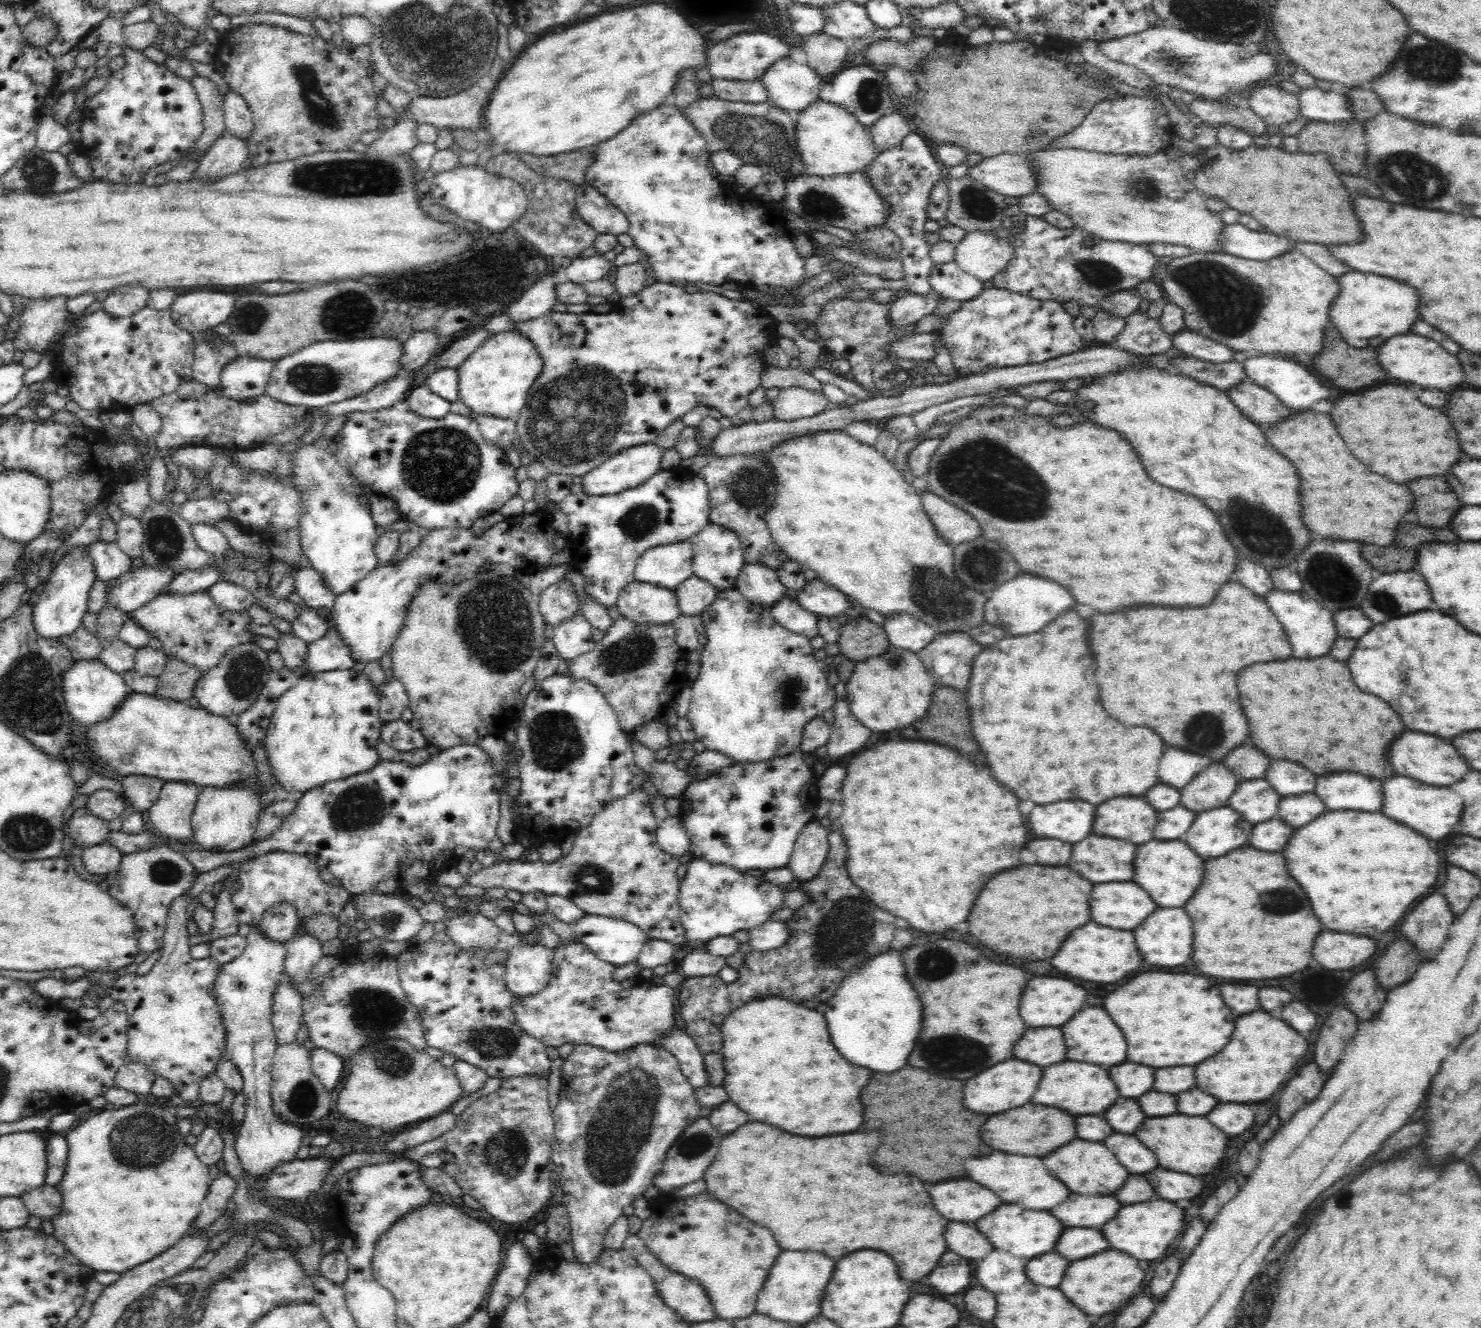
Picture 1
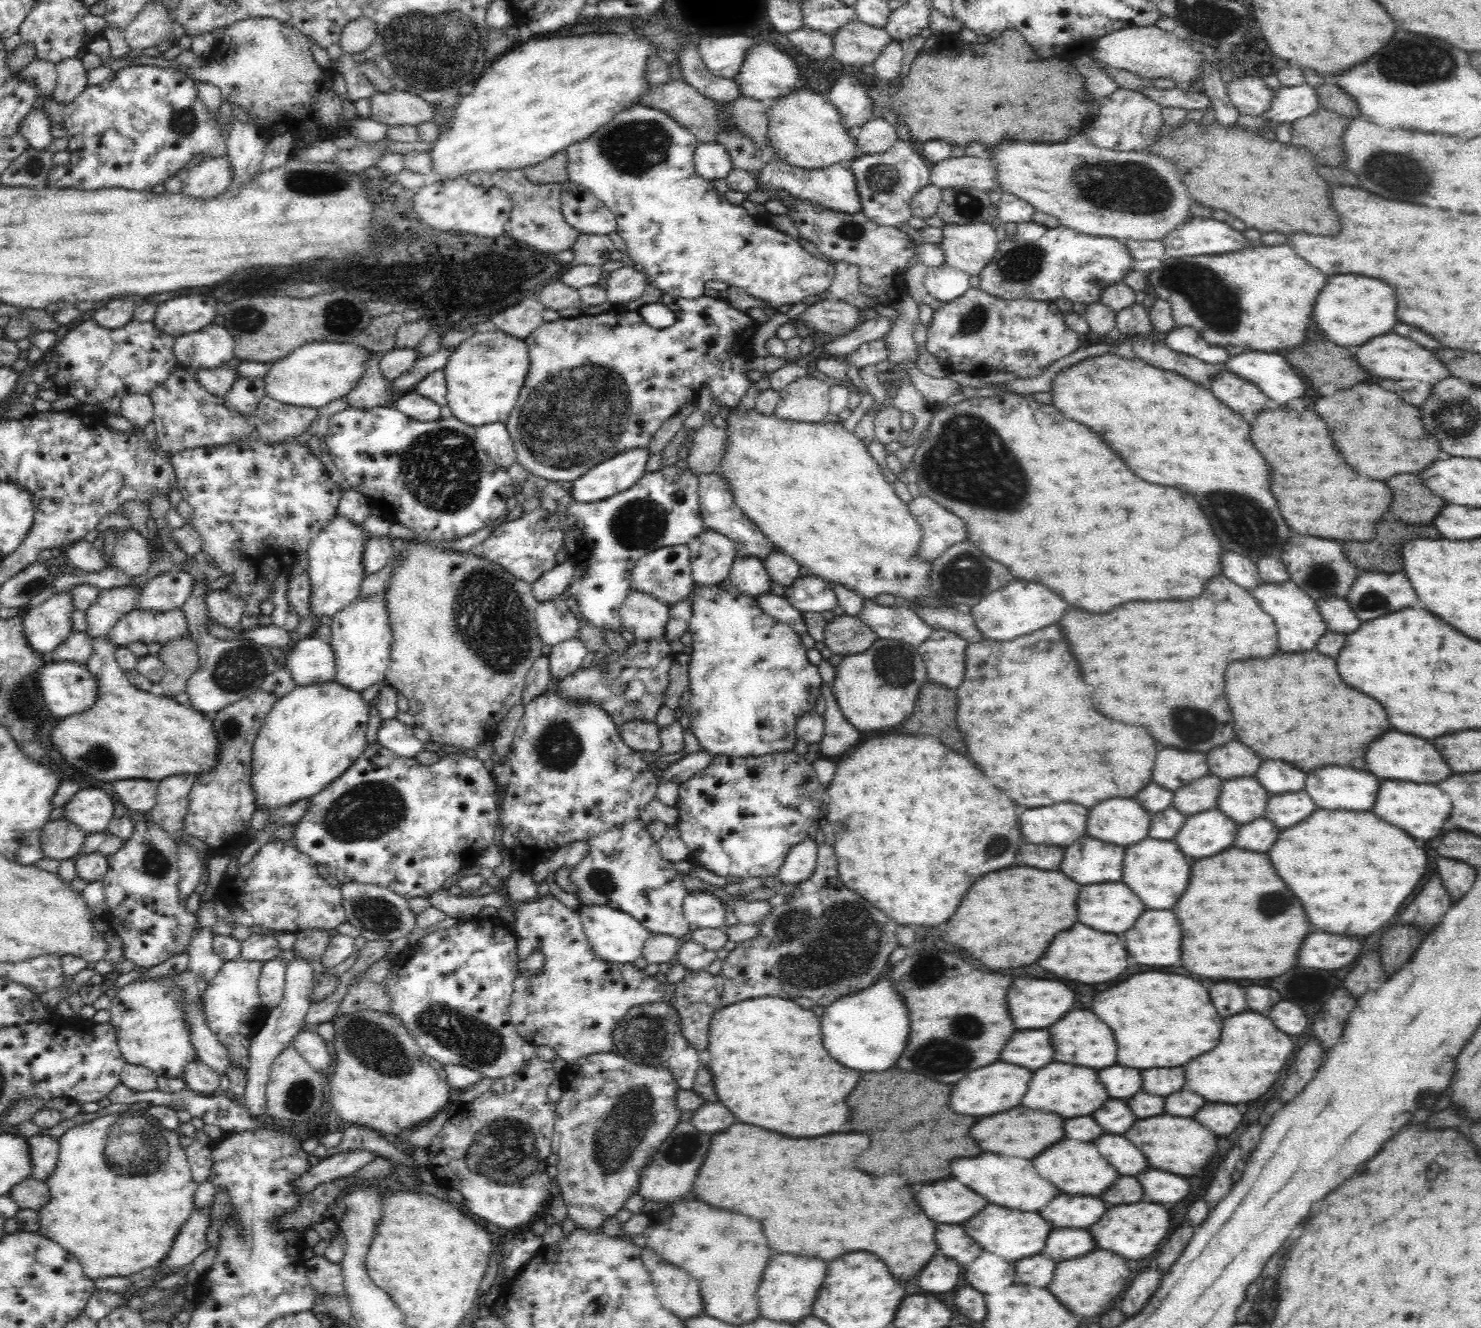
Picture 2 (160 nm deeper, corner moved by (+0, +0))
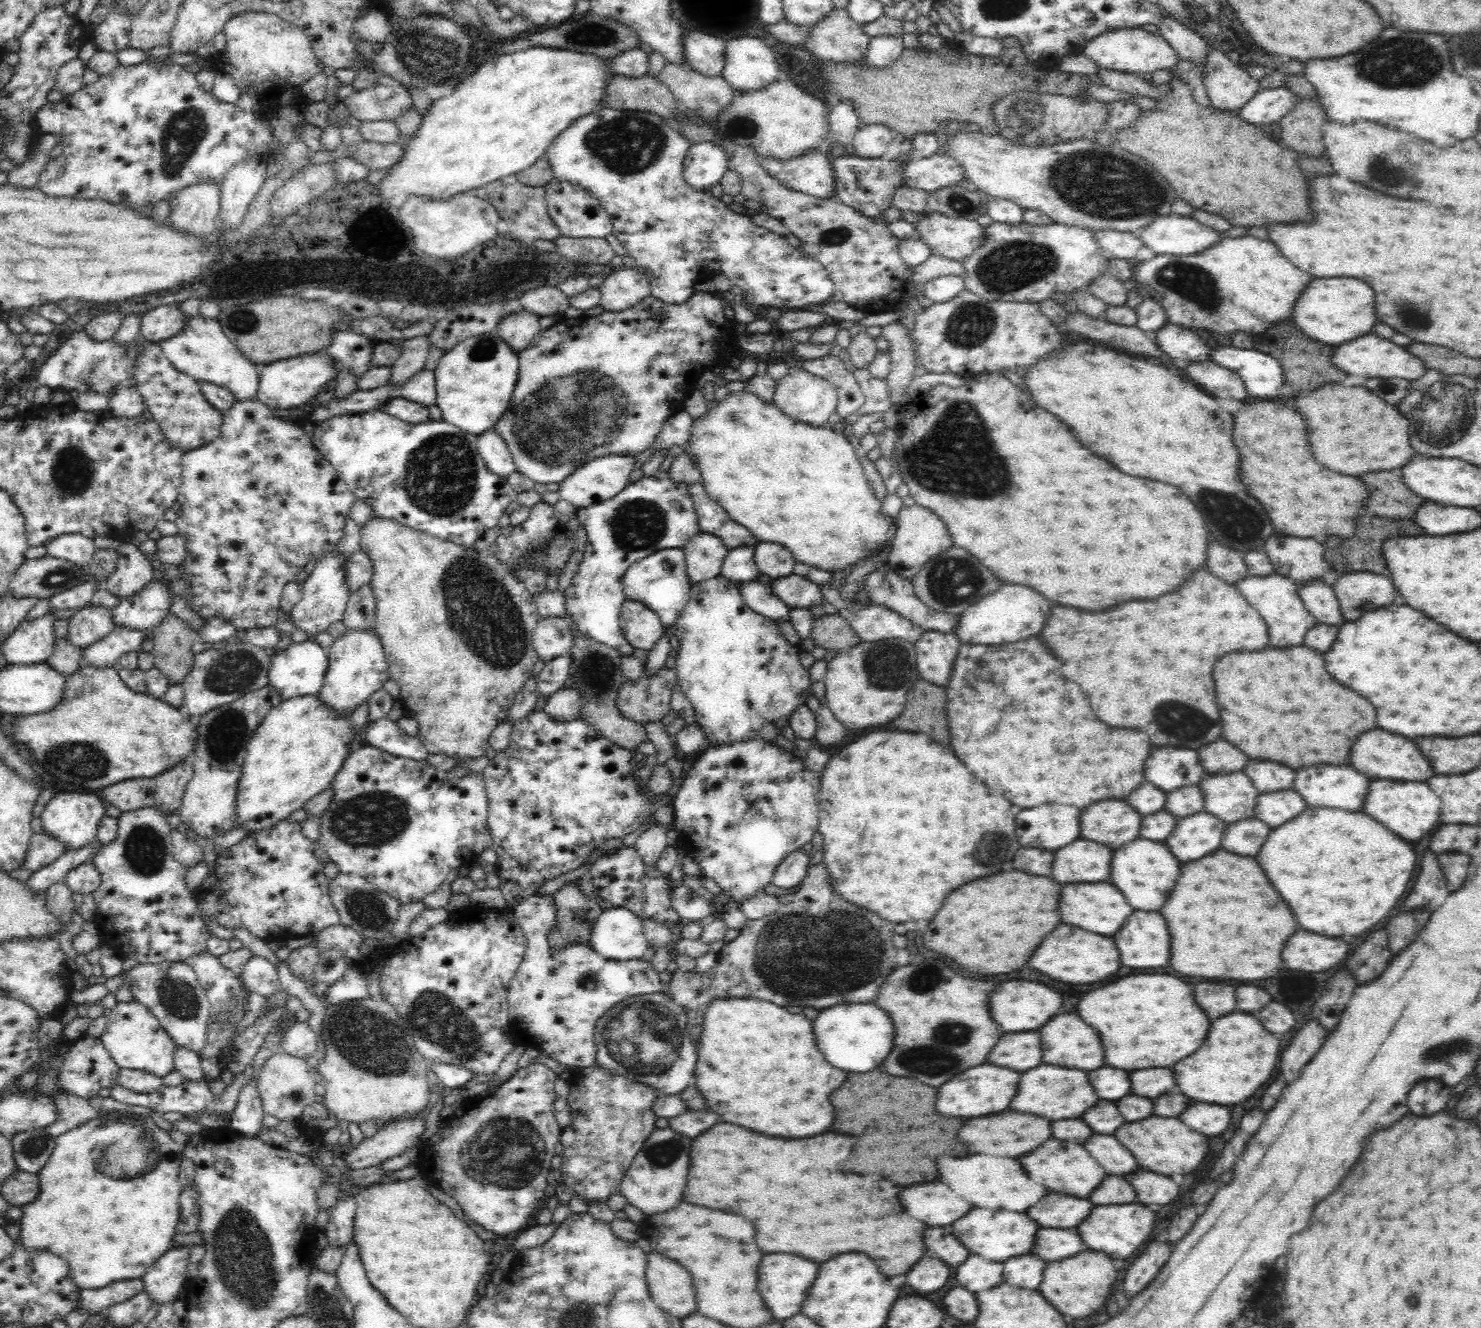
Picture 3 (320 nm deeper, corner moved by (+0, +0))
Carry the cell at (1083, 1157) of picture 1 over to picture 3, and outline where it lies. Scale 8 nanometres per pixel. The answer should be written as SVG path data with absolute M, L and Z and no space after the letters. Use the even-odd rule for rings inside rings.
M1050 1138L1048 1142L1038 1146L1030 1154L1020 1156L1018 1162L1024 1166L1026 1174L1034 1182L1042 1182L1046 1188L1050 1188L1054 1192L1064 1192L1064 1194L1070 1194L1070 1196L1076 1196L1076 1198L1088 1198L1090 1192L1106 1176L1104 1170L1086 1154L1086 1150L1080 1144L1060 1142L1060 1140L1054 1140L1054 1138Z

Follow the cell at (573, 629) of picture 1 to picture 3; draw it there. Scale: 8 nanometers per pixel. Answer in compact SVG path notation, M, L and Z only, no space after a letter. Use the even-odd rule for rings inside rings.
M570 653L560 655L554 660L544 663L542 672L540 672L535 680L538 697L547 700L551 694L562 688L562 684L569 678L570 664L572 664Z

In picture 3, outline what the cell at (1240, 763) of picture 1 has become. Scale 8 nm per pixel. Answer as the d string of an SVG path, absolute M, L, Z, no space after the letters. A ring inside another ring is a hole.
M1216 740L1214 744L1198 748L1196 753L1198 763L1202 765L1206 774L1218 774L1222 773L1222 770L1226 773L1236 772L1242 770L1246 762L1244 754L1226 740Z

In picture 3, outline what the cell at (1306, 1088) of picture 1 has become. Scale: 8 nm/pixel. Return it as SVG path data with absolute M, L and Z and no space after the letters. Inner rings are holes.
M1310 1020L1306 1026L1302 1026L1296 1032L1292 1042L1280 1056L1280 1064L1282 1064L1280 1070L1288 1084L1294 1082L1294 1078L1298 1078L1300 1068L1308 1064L1308 1060L1316 1054L1316 1050L1320 1050L1320 1046L1326 1040L1327 1032L1328 1030L1316 1020Z

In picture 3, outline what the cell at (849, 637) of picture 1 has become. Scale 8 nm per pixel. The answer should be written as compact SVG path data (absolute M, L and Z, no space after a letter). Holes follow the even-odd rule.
M837 613L814 617L809 638L814 640L814 646L836 652L848 650L848 648L860 643L860 637L852 631L848 621Z

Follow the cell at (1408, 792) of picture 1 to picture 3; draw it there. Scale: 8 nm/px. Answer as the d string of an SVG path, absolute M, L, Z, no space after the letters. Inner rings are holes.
M1376 780L1376 782L1368 784L1366 800L1364 800L1362 806L1364 808L1360 812L1364 812L1364 814L1372 816L1374 820L1382 822L1396 836L1400 836L1404 840L1420 840L1424 834L1428 834L1434 828L1434 824L1438 820L1440 798L1424 782Z

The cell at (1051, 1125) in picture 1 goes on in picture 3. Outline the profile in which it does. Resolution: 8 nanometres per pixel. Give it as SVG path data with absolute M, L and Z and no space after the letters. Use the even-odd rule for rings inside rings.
M1010 1110L984 1118L970 1118L958 1132L958 1140L962 1140L962 1144L968 1148L968 1154L1004 1154L1008 1158L1018 1158L1026 1152L1032 1152L1048 1138L1052 1138L1050 1120L1030 1114L1010 1112Z

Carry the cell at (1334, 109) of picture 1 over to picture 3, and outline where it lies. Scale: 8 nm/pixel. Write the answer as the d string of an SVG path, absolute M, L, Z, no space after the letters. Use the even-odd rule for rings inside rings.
M1284 87L1259 89L1237 111L1237 116L1253 125L1279 122L1280 118L1294 108L1298 97Z

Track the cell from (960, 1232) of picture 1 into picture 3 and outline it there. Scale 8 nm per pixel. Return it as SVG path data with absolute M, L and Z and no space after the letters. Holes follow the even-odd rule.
M928 1228L924 1232L924 1246L932 1250L948 1266L958 1266L968 1258L968 1250L944 1228Z

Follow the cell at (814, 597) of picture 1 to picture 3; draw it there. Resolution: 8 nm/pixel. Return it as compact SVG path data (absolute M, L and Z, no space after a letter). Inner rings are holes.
M794 573L788 576L770 578L770 590L789 608L800 607L808 609L815 604L821 604L822 593L818 585L806 577Z

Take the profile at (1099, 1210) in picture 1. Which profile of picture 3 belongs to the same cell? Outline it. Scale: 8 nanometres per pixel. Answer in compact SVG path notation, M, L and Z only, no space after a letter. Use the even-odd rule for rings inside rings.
M1048 1194L1026 1214L1042 1228L1072 1228L1078 1226L1092 1210L1092 1204L1084 1198L1072 1198L1062 1194Z

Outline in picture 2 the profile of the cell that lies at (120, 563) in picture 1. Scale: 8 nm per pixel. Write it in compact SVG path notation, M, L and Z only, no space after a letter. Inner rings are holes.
M79 539L63 547L62 555L66 557L67 562L84 573L98 572L102 568L112 565L112 558L109 558L106 563L102 554L94 548L93 544L84 539Z

